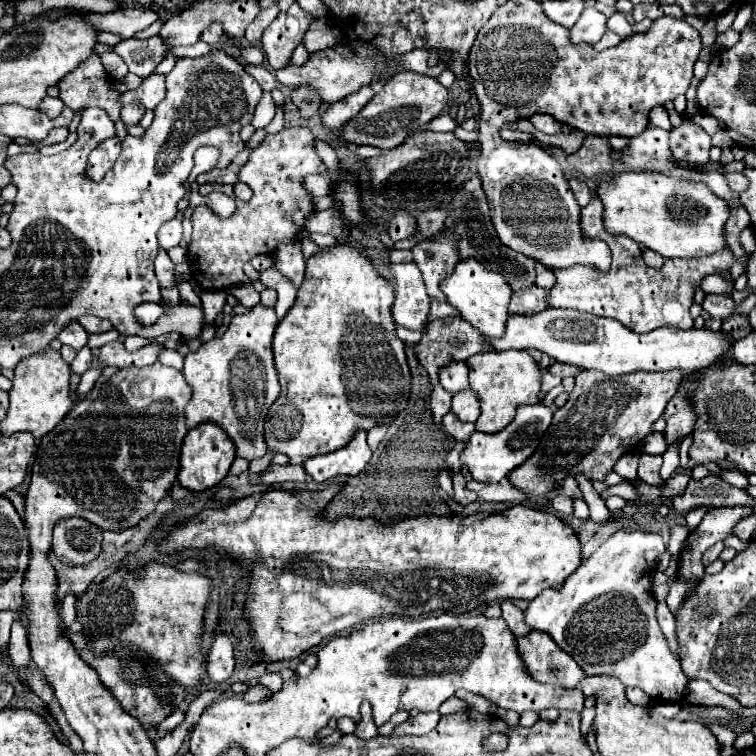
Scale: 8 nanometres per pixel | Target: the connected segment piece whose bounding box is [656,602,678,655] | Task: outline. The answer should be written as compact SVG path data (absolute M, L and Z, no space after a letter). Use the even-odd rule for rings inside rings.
M659 602L657 604L656 616L661 630L668 641L670 650L674 654L678 655L678 642L676 635L675 618L670 612L666 602Z

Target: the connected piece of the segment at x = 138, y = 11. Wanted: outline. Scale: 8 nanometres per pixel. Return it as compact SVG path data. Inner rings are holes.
M139 6L139 8L121 8L111 14L93 14L89 16L89 22L99 32L113 32L123 38L131 38L135 32L145 30L153 22L159 20L159 12L151 6Z

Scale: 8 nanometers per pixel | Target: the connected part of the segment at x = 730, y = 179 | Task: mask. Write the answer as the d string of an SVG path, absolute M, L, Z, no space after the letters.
M725 174L725 180L727 180L729 188L733 192L737 192L737 194L743 192L743 190L747 190L747 186L749 186L749 182L747 182L747 178L743 174Z

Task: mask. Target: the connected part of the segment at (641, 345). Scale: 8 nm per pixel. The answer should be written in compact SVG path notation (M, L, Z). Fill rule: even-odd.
M545 308L545 312L537 312L535 316L509 316L507 332L499 340L491 340L487 336L485 342L495 352L535 348L549 354L557 362L577 366L581 370L601 370L607 376L675 368L693 372L697 368L711 366L715 360L721 360L729 350L729 338L721 332L709 332L705 328L657 328L647 334L635 334L617 320L563 308Z

